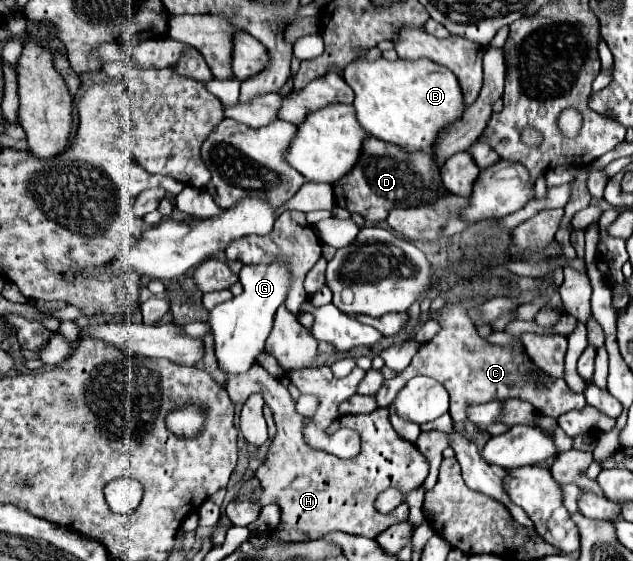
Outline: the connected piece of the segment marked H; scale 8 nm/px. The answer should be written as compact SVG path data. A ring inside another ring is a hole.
M253 363L253 369L245 373L227 373L225 379L227 393L235 405L243 405L251 393L261 393L275 415L277 435L271 441L267 461L255 471L253 477L261 483L257 505L263 507L267 503L275 503L281 507L281 531L275 533L279 539L309 541L329 531L345 531L375 539L387 527L407 521L407 503L397 505L391 513L379 513L375 509L375 499L389 487L399 489L403 495L421 487L429 473L429 463L419 453L415 443L397 435L389 421L389 409L375 409L367 415L341 415L333 421L327 433L333 433L339 427L349 427L361 435L361 453L357 459L339 459L307 445L301 431L305 427L305 417L295 411L295 401L291 399L287 387L283 387L279 379L269 375L259 363Z

